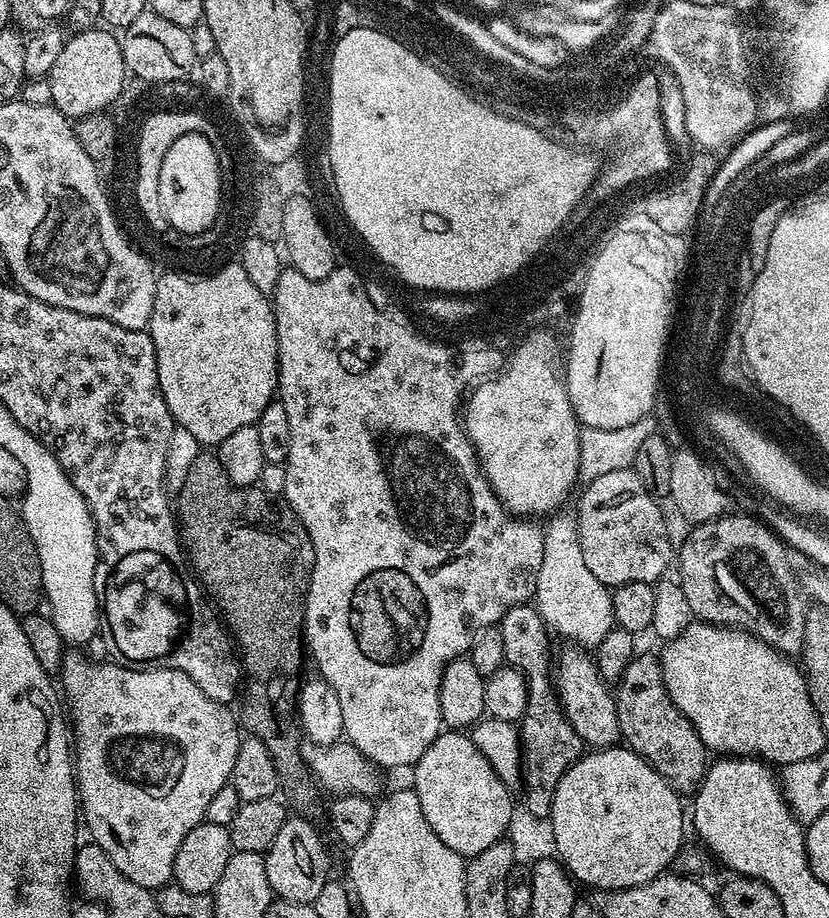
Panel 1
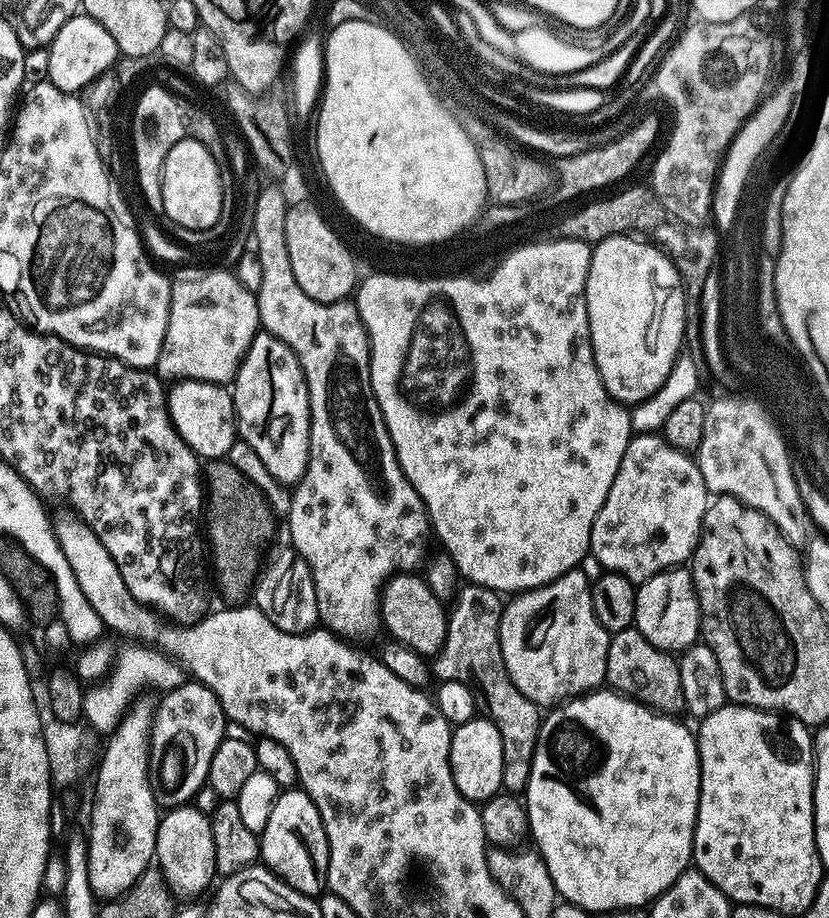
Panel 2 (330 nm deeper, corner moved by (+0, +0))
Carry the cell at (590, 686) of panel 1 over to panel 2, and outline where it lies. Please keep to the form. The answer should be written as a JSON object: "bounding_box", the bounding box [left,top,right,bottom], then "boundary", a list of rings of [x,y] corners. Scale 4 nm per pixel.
{"bounding_box":[500,570,610,706],"boundary":[[[584,570],[567,572],[540,588],[513,595],[500,615],[506,670],[514,686],[538,706],[559,706],[599,689],[606,680],[609,639],[610,633],[594,614],[592,580]]]}

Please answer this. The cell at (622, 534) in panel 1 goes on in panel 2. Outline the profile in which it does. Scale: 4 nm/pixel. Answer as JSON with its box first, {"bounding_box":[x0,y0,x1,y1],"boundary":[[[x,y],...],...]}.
{"bounding_box":[590,434,710,586],"boundary":[[[636,434],[622,454],[622,466],[614,474],[614,486],[602,502],[602,510],[594,518],[590,534],[591,555],[601,564],[601,569],[622,574],[637,586],[645,584],[654,574],[667,568],[684,566],[692,559],[704,526],[704,515],[710,503],[710,493],[702,478],[702,470],[687,452],[680,452],[664,441],[660,434]]]}

